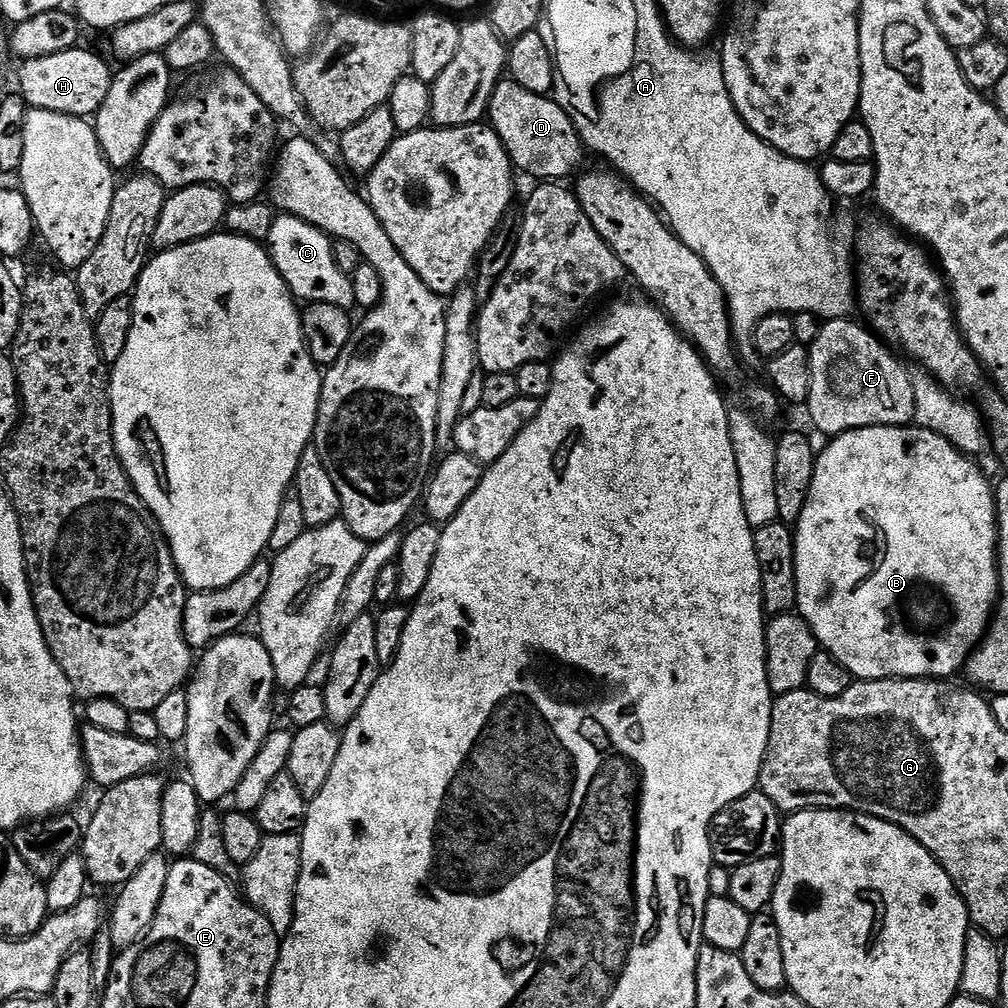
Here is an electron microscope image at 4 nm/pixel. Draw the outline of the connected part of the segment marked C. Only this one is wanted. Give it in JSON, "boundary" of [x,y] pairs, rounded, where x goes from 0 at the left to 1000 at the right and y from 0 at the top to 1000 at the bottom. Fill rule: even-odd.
{"boundary":[[[278,212],[272,224],[268,224],[264,245],[266,255],[272,260],[276,272],[280,272],[287,291],[295,299],[303,303],[326,302],[349,308],[353,306],[349,275],[335,268],[335,260],[331,260],[329,239],[329,235],[308,224],[308,220],[300,220],[300,216],[295,214]]]}

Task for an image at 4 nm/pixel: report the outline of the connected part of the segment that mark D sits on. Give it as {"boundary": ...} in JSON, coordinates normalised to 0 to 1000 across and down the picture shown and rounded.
{"boundary":[[[506,77],[497,78],[484,103],[483,118],[500,142],[513,172],[521,171],[532,181],[560,181],[563,175],[570,176],[576,170],[575,162],[581,156],[579,141],[562,109],[558,109],[547,94],[535,95],[514,85]]]}

